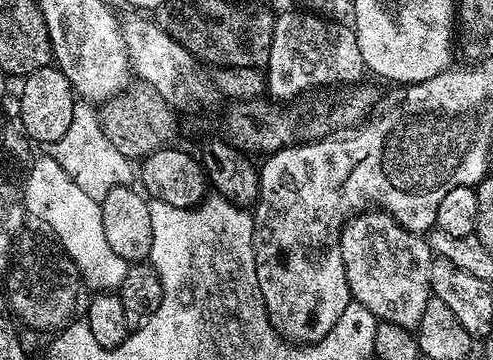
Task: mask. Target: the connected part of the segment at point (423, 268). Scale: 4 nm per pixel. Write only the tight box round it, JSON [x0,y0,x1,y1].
[342,211,431,331]

